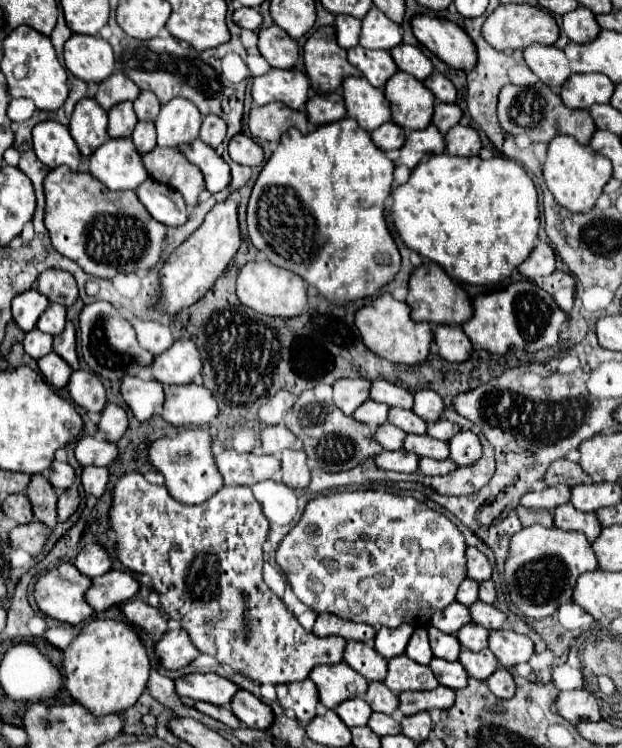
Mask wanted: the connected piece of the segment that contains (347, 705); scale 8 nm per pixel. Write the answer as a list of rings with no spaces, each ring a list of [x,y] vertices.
[[[347,699],[337,707],[337,715],[343,719],[343,723],[347,727],[359,727],[359,725],[367,725],[369,717],[371,717],[371,707],[367,701],[363,699]]]

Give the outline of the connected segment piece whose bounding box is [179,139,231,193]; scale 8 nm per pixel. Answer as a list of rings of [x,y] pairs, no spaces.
[[[201,139],[179,147],[183,151],[183,155],[201,169],[203,177],[205,177],[205,185],[209,193],[219,193],[221,189],[225,189],[231,181],[229,175],[229,165],[223,157],[219,157],[215,153],[213,147],[205,145]]]

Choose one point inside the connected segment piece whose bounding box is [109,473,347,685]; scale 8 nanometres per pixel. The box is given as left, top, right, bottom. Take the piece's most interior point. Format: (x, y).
(206, 560)

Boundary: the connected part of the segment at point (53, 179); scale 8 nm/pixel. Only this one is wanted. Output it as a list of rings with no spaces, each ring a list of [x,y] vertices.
[[[67,165],[49,171],[43,185],[47,201],[45,227],[51,243],[61,255],[75,261],[85,273],[101,279],[113,279],[117,273],[135,273],[139,269],[149,271],[161,259],[167,227],[149,215],[135,191],[109,191],[91,173],[73,173]]]

